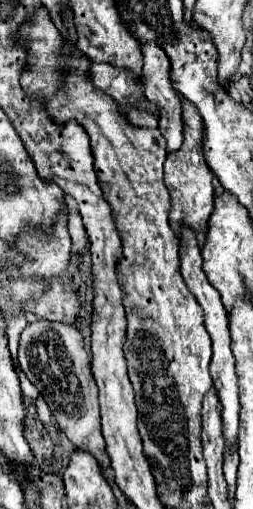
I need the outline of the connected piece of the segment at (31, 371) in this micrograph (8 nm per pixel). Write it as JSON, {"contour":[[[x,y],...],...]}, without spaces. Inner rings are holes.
{"contour":[[[52,320],[30,322],[20,336],[18,360],[28,380],[38,388],[40,396],[46,398],[52,416],[62,434],[80,450],[88,450],[102,466],[108,466],[104,452],[104,438],[100,434],[100,412],[98,412],[98,388],[90,372],[90,360],[82,346],[82,336],[76,326],[68,326]]]}

